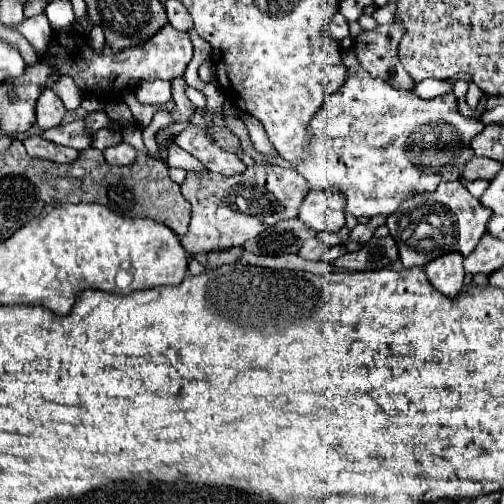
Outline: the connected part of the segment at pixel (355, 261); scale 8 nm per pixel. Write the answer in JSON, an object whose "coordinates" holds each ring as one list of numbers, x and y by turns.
{"coordinates":[[373,237,357,253,345,253,333,261,337,269,343,271,371,271,385,269,399,259,395,241,391,237]]}

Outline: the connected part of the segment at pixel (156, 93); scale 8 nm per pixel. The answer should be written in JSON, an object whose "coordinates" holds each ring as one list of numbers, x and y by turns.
{"coordinates":[[145,81,135,87,135,97,141,105,163,105,171,101,171,83,169,81]]}

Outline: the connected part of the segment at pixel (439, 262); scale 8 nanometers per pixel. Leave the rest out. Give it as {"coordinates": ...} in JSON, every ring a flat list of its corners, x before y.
{"coordinates":[[457,251,435,257,425,265,425,271,429,283,447,297,455,297,463,287,463,277,465,277,463,255,459,255]]}

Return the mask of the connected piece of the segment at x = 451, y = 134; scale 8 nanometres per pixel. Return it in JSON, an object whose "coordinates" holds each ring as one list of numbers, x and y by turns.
{"coordinates":[[361,67,349,69,345,83,327,95,321,111,317,111,309,121,307,153,293,165,297,173,307,179,309,191,323,191,327,187,339,189,347,201,345,213,355,217,373,217,379,213,391,215,411,195,435,191,435,187,443,181,457,181,467,159,473,157,469,143,483,131,485,125,475,117,461,117,455,101,457,97,453,93,435,99,421,99,371,77,371,73]]}

